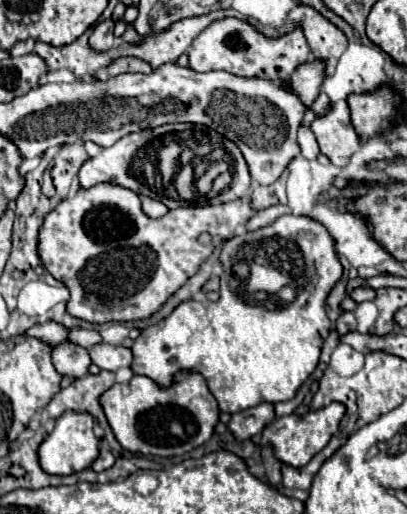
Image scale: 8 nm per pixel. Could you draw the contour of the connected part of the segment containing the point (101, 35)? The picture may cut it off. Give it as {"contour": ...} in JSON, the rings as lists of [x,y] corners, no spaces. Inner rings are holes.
{"contour":[[[107,19],[103,23],[97,23],[93,27],[91,37],[89,37],[91,49],[95,49],[97,53],[103,53],[103,51],[111,49],[111,45],[113,45],[113,27],[115,27],[115,23],[111,19]]]}

